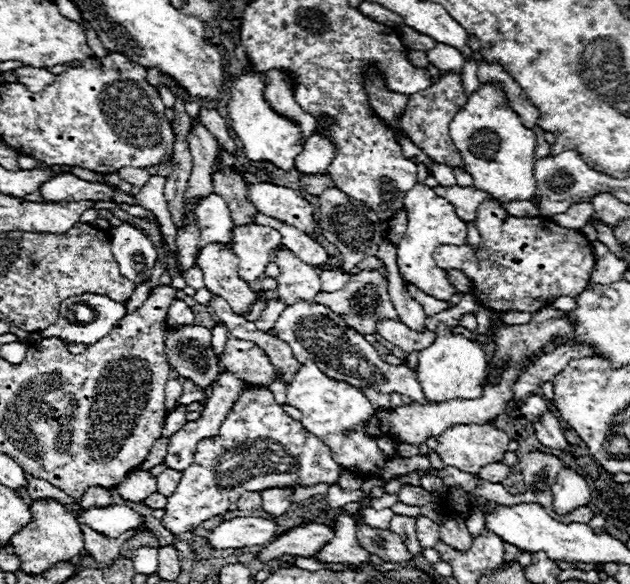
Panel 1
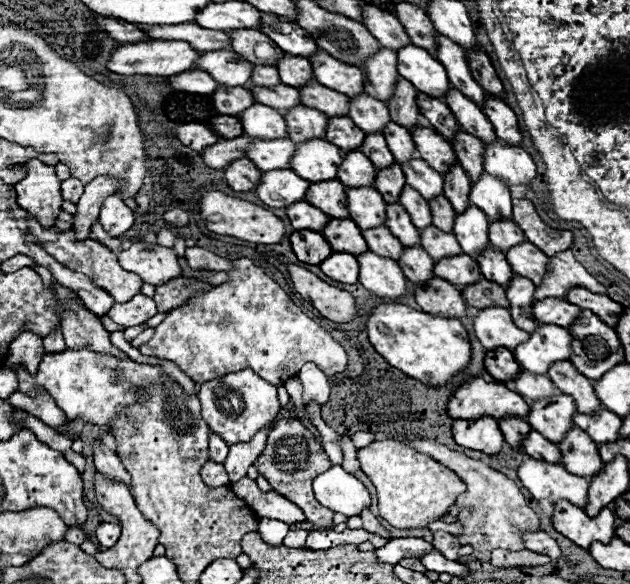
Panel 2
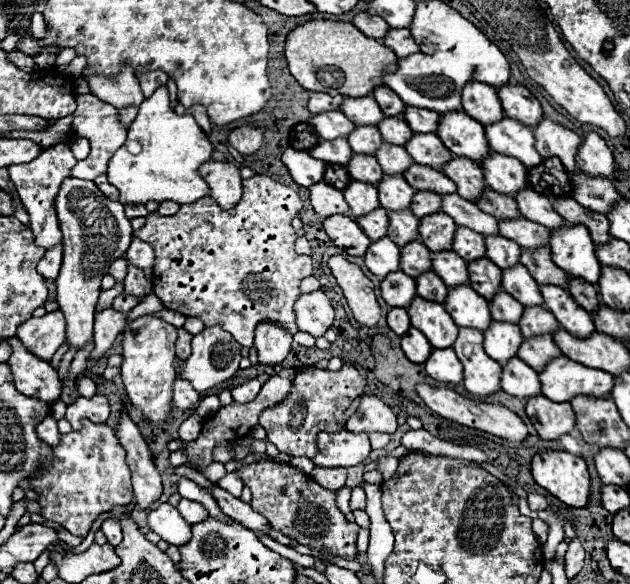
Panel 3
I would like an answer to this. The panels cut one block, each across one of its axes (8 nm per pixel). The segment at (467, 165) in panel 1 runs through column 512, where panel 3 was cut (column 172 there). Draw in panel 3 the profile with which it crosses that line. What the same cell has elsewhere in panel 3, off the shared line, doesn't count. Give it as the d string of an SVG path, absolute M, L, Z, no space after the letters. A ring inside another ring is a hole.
M166 86L158 88L148 100L140 104L138 116L128 128L128 138L124 146L110 158L108 162L108 182L120 190L120 202L126 204L146 204L150 200L154 202L178 202L188 204L196 202L196 198L208 196L208 184L198 176L198 166L212 160L212 144L208 136L200 130L200 126L194 122L192 116L178 116L168 102L168 90Z

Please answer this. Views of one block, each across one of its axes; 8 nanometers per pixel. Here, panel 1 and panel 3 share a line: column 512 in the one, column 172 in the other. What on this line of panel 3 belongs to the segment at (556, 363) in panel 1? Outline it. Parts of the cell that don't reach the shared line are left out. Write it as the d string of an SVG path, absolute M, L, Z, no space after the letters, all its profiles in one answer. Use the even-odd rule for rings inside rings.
M176 378L174 380L174 384L172 384L172 402L174 402L174 406L178 406L178 408L190 408L190 406L194 406L196 402L198 402L198 392L192 388L192 384L190 382L184 382L184 378Z

